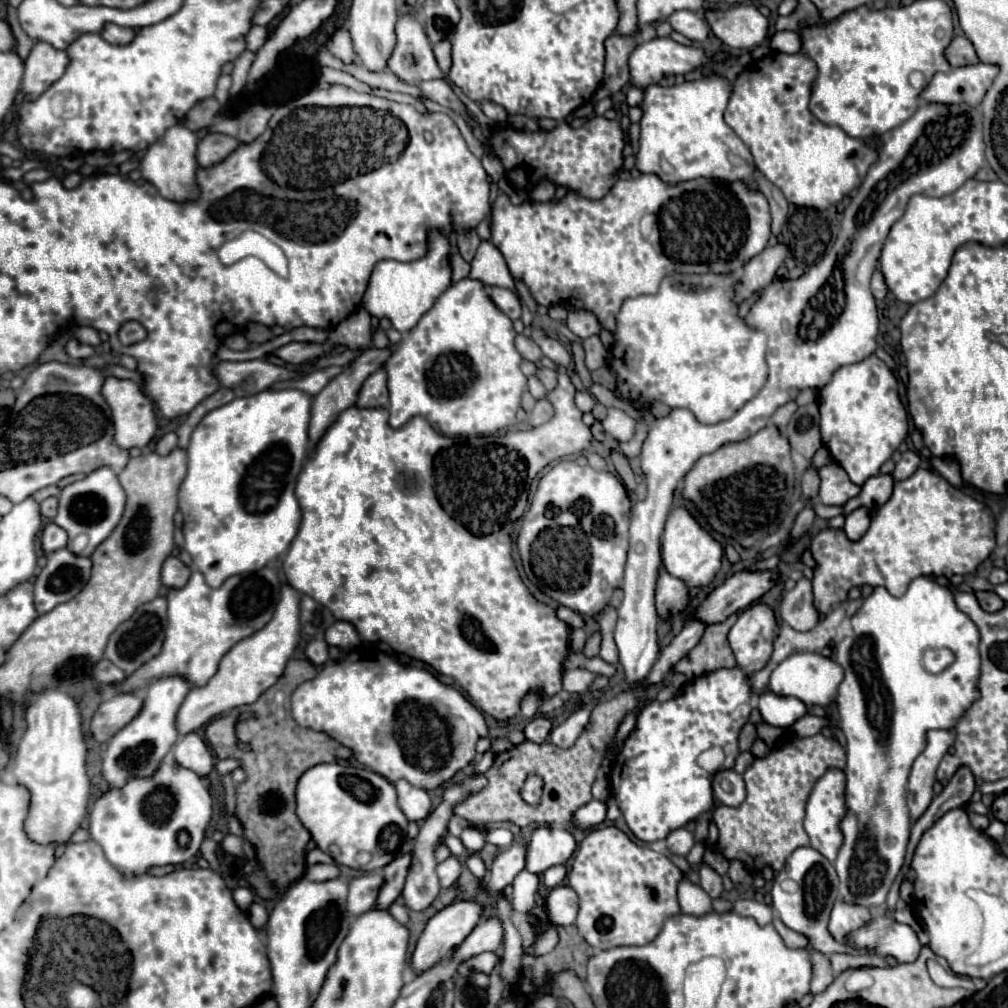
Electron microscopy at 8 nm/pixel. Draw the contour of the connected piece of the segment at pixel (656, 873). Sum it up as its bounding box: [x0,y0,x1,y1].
[570,826,682,950]

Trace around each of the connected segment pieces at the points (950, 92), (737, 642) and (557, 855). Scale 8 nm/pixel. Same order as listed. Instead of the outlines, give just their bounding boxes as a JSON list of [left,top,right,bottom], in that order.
[[922,62,998,104],[728,604,776,672],[526,826,576,874]]

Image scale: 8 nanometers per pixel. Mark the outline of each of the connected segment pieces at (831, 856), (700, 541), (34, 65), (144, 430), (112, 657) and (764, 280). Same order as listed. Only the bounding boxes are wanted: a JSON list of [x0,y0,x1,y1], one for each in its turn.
[[804,770,846,862],[662,508,722,588],[22,42,70,98],[102,376,156,448],[106,596,168,674],[734,244,786,304]]

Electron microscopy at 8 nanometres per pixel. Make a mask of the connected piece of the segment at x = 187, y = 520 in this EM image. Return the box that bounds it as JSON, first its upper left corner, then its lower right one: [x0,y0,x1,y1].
[178,388,312,588]

